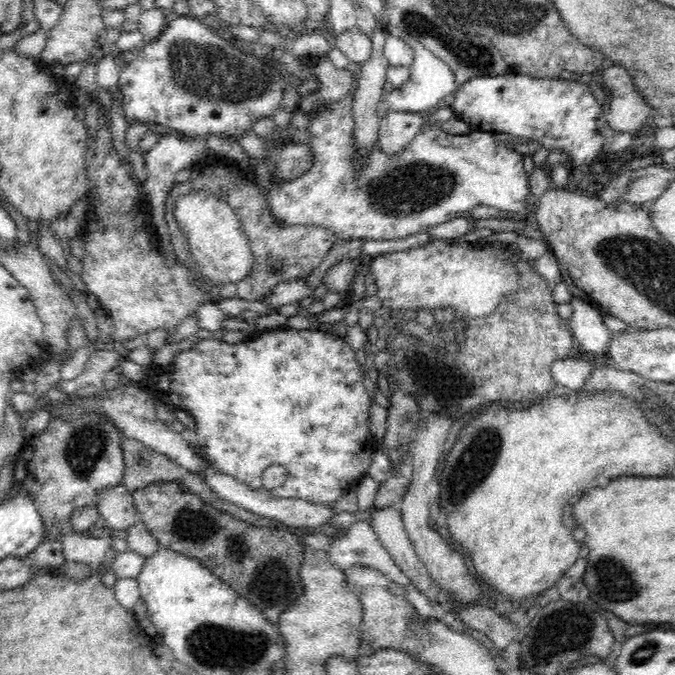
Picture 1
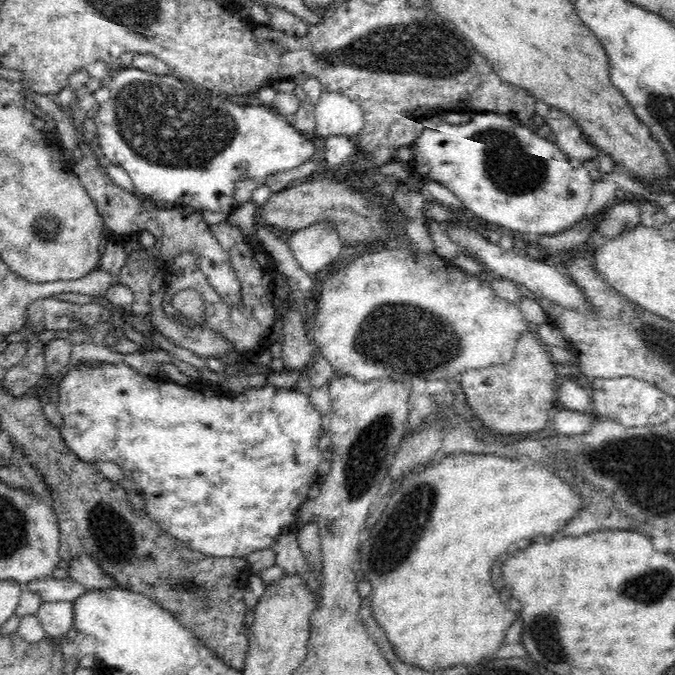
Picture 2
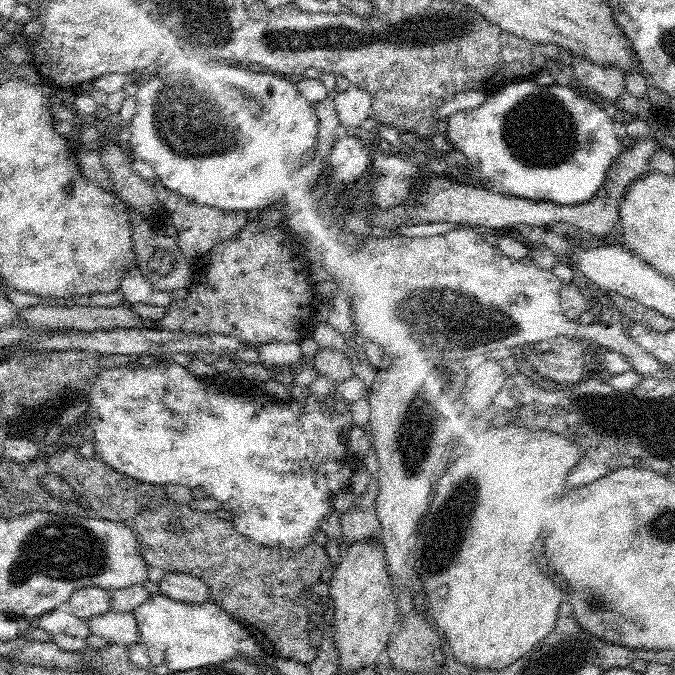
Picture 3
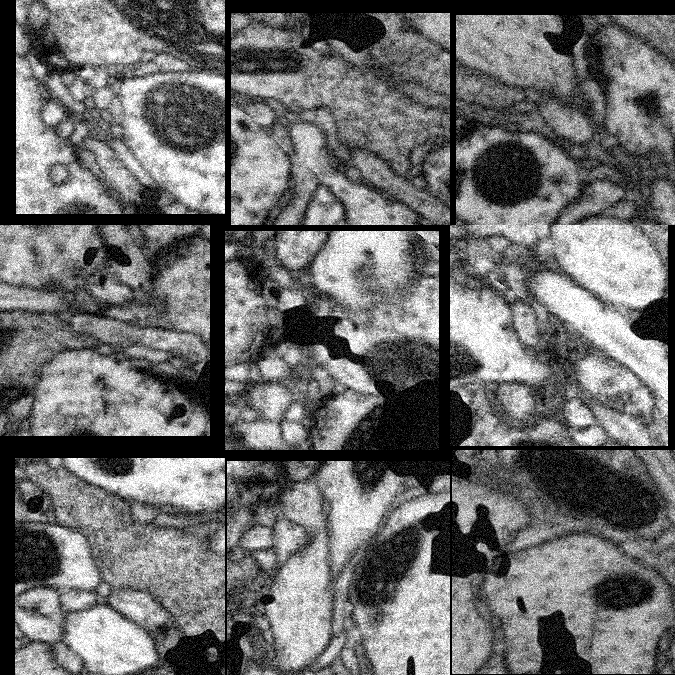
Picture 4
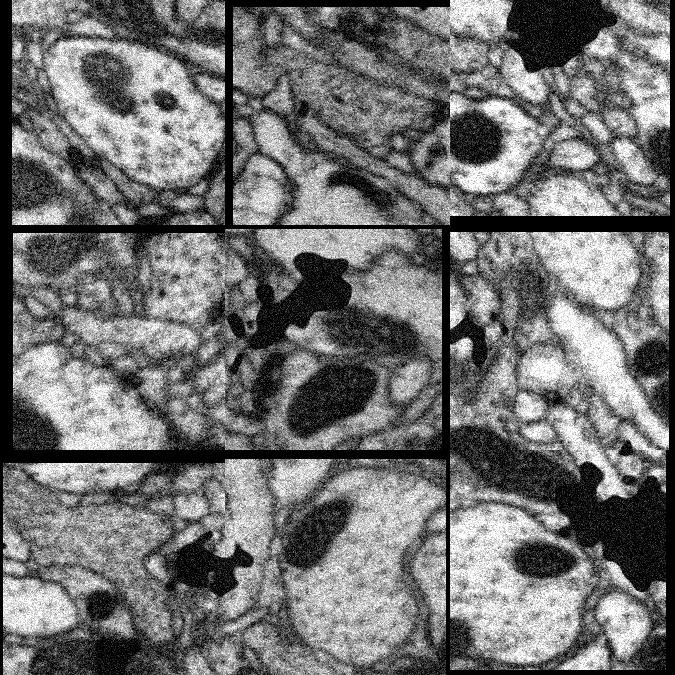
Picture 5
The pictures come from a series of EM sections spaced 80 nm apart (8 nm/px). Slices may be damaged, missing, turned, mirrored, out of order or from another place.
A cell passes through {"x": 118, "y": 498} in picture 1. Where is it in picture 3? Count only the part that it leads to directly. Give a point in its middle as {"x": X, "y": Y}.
{"x": 179, "y": 586}

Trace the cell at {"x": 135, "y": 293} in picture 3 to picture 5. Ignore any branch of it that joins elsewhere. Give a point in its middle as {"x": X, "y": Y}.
{"x": 93, "y": 292}

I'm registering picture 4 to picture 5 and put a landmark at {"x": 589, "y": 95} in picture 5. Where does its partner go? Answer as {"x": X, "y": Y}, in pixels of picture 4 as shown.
{"x": 627, "y": 124}

